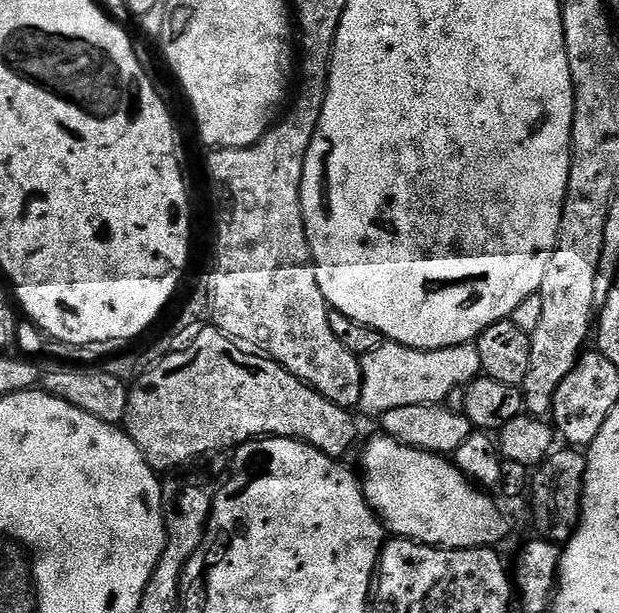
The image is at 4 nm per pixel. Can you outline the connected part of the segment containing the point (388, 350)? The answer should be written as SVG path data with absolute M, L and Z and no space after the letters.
M385 340L375 352L362 354L360 359L363 376L360 409L374 416L411 404L435 406L444 403L451 392L468 386L481 374L479 352L473 344L442 350L416 350Z

